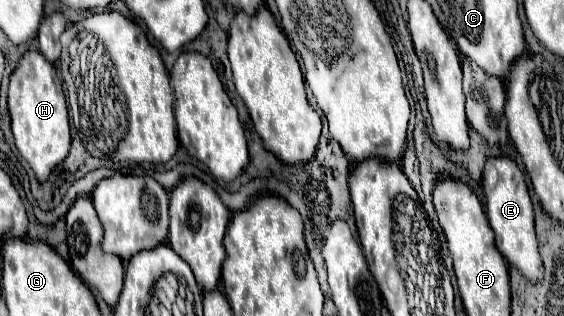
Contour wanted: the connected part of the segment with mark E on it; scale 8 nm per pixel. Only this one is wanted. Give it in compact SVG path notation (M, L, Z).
M507 156L487 158L483 168L483 192L485 192L485 212L495 232L497 250L531 284L539 284L543 280L543 262L537 250L537 238L533 228L533 206L531 206L525 174Z

